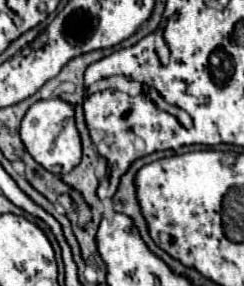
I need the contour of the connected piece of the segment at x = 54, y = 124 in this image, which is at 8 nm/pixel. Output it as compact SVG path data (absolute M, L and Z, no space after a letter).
M62 98L38 100L36 104L32 104L22 120L20 136L22 136L22 142L24 142L26 150L30 152L30 156L52 174L62 176L62 174L70 172L74 166L78 166L82 160L82 142L80 142L80 134L76 130L74 106Z

